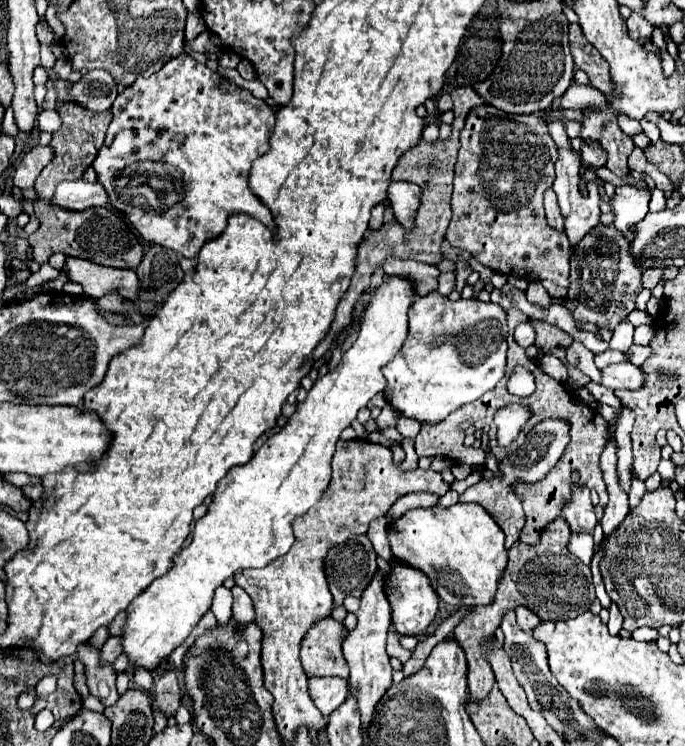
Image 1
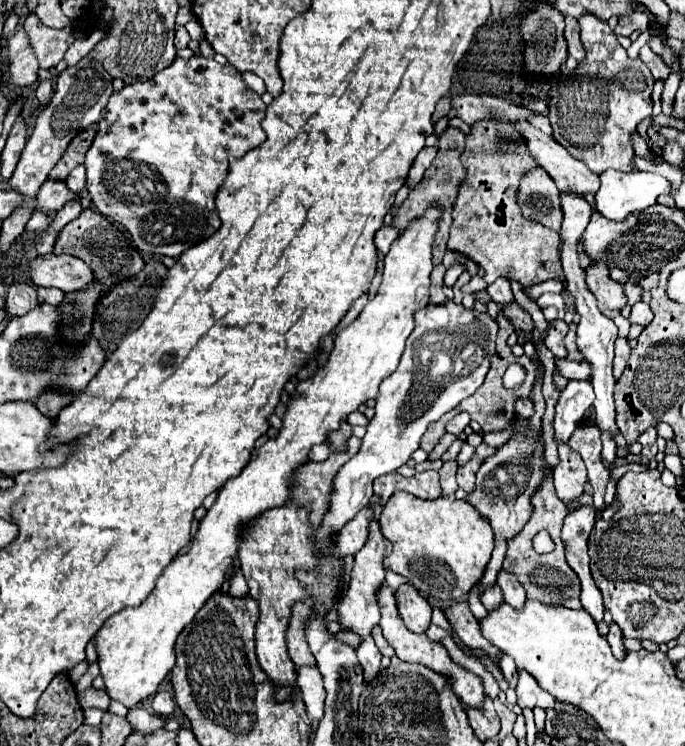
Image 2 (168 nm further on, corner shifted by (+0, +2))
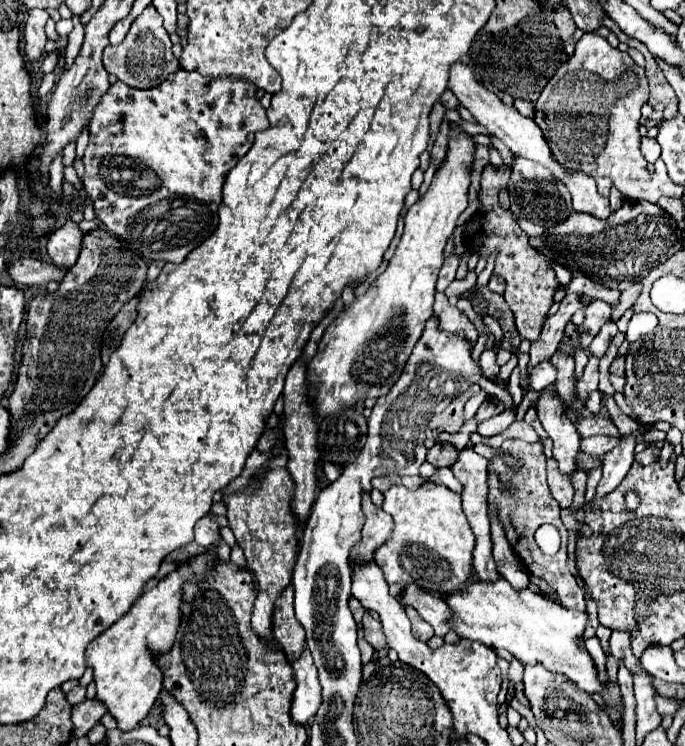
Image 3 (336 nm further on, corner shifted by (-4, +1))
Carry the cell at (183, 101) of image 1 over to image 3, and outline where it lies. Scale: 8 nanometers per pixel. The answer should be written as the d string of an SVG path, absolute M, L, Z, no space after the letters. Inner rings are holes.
M180 69L152 89L132 89L116 81L94 107L90 143L84 153L84 187L98 219L122 237L144 259L180 263L218 227L218 205L228 171L254 143L254 133L268 129L266 109L248 79L208 79L198 71Z

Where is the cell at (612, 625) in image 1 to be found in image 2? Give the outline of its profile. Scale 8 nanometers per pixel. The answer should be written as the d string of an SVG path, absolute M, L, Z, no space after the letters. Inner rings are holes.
M610 624L610 632L608 632L608 644L612 648L612 654L616 656L616 660L624 660L626 658L626 646L624 646L624 640L622 640L622 630L616 626L616 624Z

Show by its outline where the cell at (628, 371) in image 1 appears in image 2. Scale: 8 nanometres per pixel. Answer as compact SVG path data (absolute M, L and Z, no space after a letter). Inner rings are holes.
M556 358L554 364L556 364L558 374L564 376L564 378L568 378L568 380L572 380L572 378L590 380L592 370L590 370L590 364L588 364L588 362L572 362L572 360L568 360L568 358L564 358L564 360Z

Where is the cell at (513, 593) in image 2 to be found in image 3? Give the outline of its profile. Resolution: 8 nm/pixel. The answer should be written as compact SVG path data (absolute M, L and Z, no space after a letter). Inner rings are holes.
M490 513L492 521L492 543L494 543L494 561L496 561L496 571L506 579L516 591L528 589L530 577L518 567L518 561L510 549L510 543L504 539L504 529L500 521L496 519L496 513Z

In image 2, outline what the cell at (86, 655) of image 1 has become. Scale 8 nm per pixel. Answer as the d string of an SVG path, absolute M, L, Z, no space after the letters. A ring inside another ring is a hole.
M88 688L82 694L78 694L78 702L80 702L82 710L86 710L86 708L108 710L108 704L110 704L108 694L104 690L94 690L94 688Z

